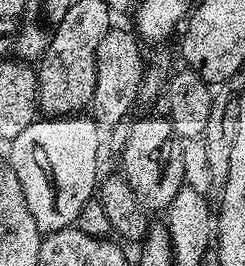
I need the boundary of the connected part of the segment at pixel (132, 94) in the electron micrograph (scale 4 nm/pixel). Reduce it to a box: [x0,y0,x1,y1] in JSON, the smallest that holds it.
[87,26,147,130]

